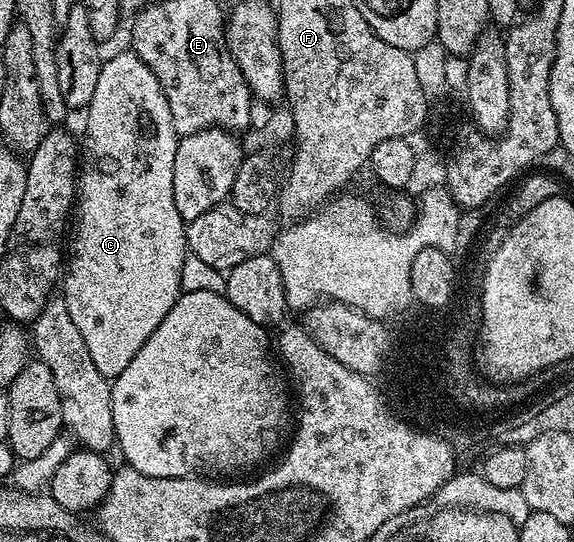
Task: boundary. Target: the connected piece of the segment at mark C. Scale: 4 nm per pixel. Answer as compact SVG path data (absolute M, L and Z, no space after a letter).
M132 51L118 53L115 57L107 56L102 62L100 79L96 83L96 92L92 94L89 105L84 110L86 116L86 149L80 153L80 172L76 177L76 221L78 226L73 226L74 250L68 253L68 268L64 273L64 280L60 285L61 296L66 299L68 315L72 315L72 323L80 330L80 335L84 339L84 344L88 347L88 355L92 355L92 363L96 363L96 371L104 375L107 379L113 379L136 359L136 351L148 343L152 331L164 323L164 315L172 311L172 307L177 303L182 293L180 283L180 271L184 267L184 259L188 256L186 244L187 222L183 221L180 211L176 211L176 199L172 195L172 163L176 163L176 147L179 143L179 136L174 130L172 123L172 111L156 75L141 61Z

